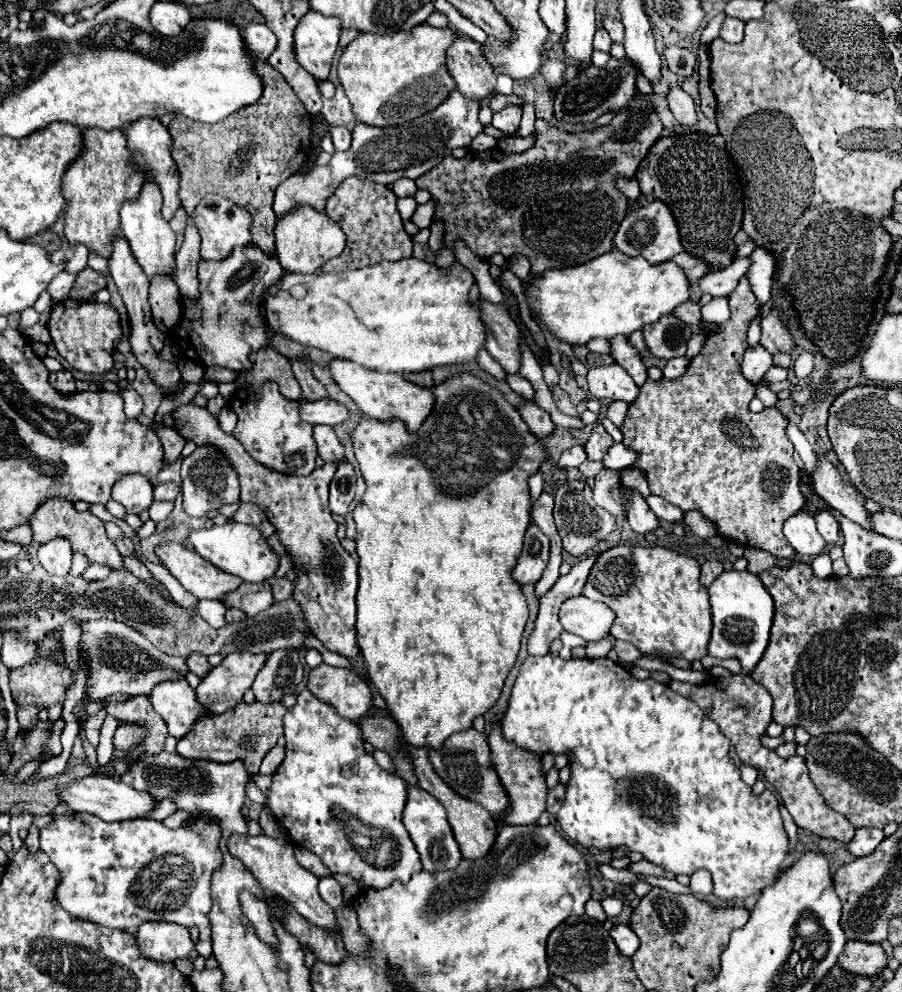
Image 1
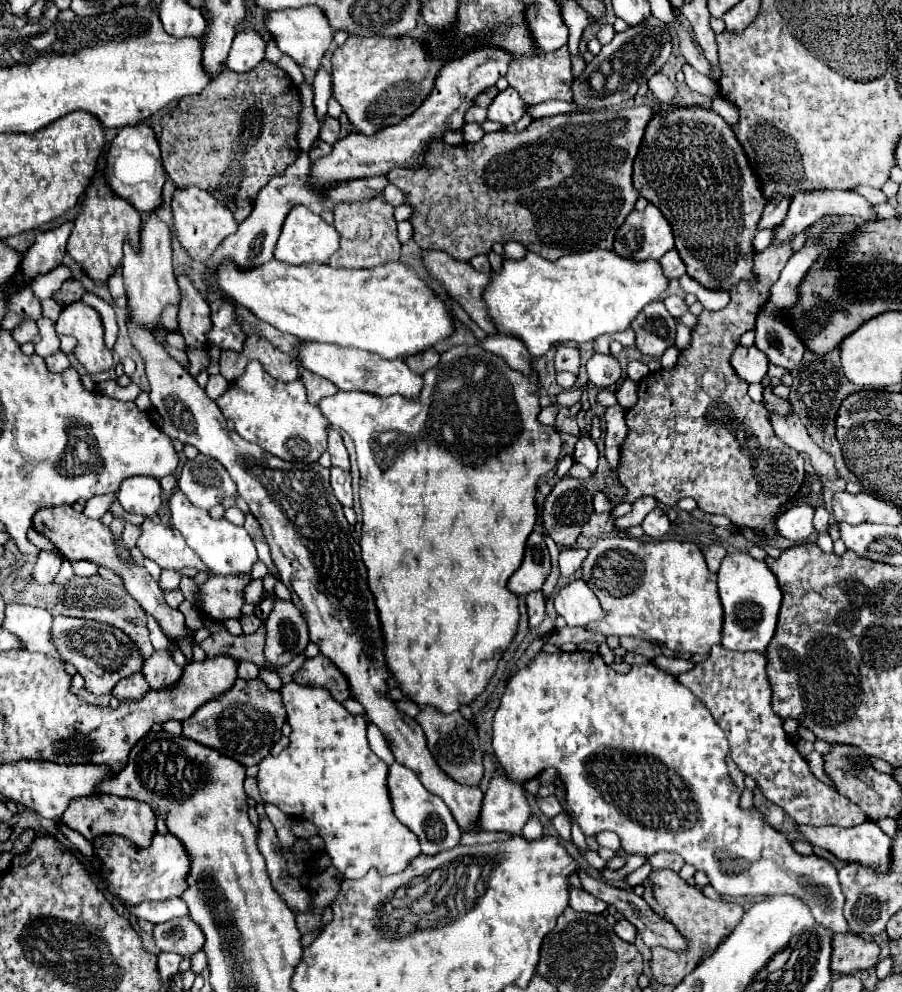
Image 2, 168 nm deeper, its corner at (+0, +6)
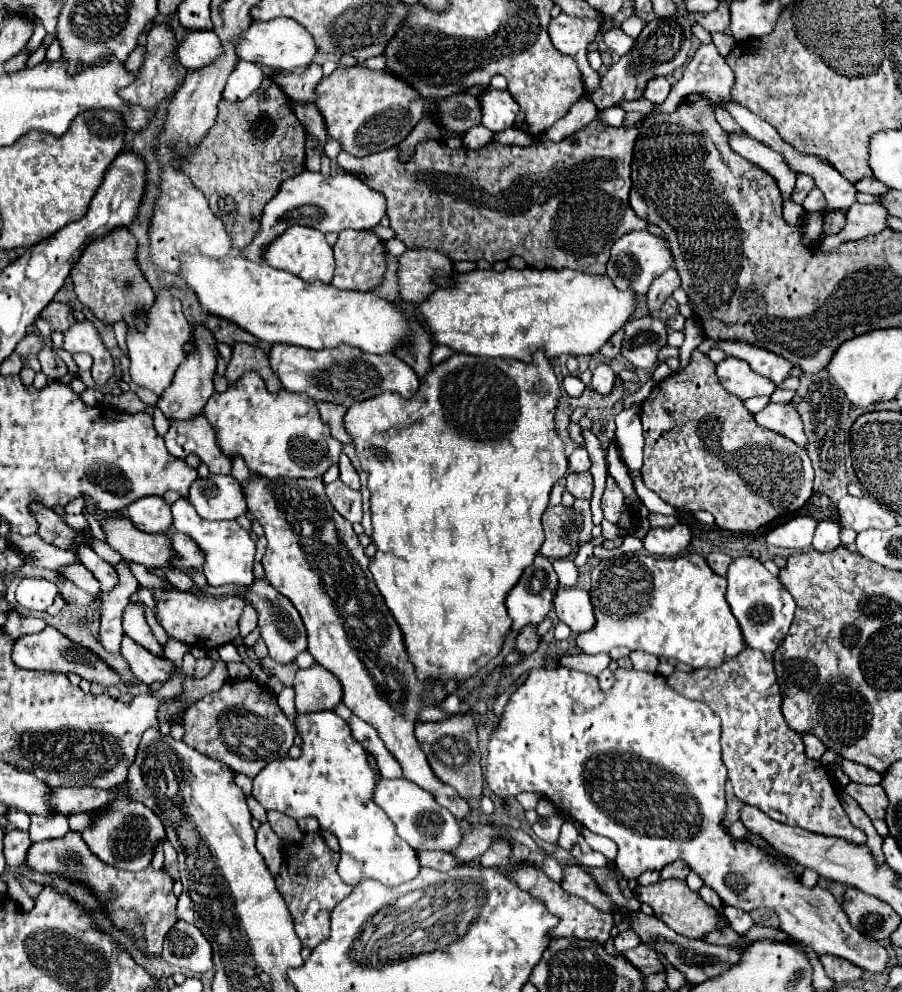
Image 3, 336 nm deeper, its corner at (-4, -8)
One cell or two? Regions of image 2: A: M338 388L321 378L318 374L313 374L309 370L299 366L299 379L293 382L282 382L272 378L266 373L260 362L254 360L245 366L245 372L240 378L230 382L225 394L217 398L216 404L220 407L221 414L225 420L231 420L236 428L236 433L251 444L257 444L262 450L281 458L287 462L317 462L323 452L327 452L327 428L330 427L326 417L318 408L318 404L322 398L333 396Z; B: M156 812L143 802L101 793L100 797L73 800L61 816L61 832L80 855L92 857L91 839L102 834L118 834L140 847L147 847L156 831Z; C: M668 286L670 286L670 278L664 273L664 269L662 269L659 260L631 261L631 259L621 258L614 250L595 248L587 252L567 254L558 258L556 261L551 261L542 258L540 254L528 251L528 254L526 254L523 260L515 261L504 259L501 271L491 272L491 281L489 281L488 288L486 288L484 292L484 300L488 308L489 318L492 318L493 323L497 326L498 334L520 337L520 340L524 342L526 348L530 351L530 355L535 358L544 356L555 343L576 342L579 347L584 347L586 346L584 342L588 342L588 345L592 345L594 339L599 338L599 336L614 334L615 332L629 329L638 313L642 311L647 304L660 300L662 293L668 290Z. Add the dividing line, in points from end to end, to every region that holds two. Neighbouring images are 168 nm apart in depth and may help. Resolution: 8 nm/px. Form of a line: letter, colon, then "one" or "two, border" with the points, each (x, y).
A: two, border (299, 378), (304, 386), (306, 399), (316, 405)
B: two, border (60, 823), (62, 822), (68, 828), (74, 829), (90, 841)
C: one

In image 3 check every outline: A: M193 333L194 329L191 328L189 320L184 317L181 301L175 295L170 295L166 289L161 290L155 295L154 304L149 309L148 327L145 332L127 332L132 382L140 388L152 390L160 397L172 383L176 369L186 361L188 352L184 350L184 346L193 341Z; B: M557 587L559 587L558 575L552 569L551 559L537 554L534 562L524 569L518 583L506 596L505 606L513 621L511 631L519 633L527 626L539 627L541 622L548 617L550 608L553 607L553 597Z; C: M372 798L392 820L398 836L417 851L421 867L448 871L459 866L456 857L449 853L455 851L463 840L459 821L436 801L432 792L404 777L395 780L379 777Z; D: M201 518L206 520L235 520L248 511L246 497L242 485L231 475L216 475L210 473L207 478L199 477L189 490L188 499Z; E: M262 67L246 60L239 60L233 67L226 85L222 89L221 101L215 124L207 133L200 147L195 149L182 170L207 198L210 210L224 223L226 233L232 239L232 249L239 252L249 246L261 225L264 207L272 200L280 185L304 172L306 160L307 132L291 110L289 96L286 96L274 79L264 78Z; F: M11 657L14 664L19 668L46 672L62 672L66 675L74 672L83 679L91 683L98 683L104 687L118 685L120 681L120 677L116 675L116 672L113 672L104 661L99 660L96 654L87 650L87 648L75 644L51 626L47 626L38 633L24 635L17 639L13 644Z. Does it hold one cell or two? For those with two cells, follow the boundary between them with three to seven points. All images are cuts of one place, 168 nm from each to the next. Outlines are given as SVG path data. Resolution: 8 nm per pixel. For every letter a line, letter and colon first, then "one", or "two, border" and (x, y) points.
A: one
B: one
C: two, border (417, 851), (440, 850), (448, 852)
D: one
E: two, border (265, 79), (244, 99), (221, 101)
F: one

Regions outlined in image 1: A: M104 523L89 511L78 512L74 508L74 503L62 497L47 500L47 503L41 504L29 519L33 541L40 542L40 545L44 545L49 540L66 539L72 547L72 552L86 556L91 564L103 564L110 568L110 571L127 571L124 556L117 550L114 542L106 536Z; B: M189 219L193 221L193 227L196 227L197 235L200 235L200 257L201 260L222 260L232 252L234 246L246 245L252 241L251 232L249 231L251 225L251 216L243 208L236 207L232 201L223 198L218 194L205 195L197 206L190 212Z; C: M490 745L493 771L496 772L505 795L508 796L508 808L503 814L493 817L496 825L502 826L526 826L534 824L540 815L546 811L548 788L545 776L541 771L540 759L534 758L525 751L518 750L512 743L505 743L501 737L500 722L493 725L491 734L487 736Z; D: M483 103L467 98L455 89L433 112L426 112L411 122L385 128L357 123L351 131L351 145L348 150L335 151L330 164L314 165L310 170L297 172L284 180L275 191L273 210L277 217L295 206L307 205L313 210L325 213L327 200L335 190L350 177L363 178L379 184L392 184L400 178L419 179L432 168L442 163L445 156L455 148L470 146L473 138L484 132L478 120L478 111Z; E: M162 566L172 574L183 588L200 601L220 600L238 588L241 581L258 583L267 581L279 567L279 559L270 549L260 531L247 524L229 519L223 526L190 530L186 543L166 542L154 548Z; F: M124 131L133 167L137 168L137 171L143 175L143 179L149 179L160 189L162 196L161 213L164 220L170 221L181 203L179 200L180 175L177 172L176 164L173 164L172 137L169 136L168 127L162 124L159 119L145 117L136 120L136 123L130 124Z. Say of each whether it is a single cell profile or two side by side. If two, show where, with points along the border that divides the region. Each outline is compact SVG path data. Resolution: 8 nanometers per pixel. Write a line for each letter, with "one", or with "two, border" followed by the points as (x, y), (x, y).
A: one
B: one
C: one
D: one
E: two, border (185, 544), (213, 566), (221, 571), (235, 575), (240, 581)
F: one

